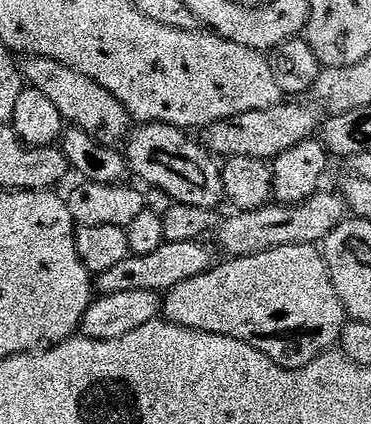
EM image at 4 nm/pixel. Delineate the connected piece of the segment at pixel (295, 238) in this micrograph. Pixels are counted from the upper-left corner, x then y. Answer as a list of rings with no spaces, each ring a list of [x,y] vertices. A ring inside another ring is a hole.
[[[319,190],[301,204],[283,204],[269,202],[260,209],[235,211],[221,221],[216,229],[217,247],[226,251],[227,257],[251,256],[268,250],[276,250],[280,246],[296,246],[297,244],[313,244],[325,241],[326,235],[343,220],[347,219],[346,201],[337,191]]]

